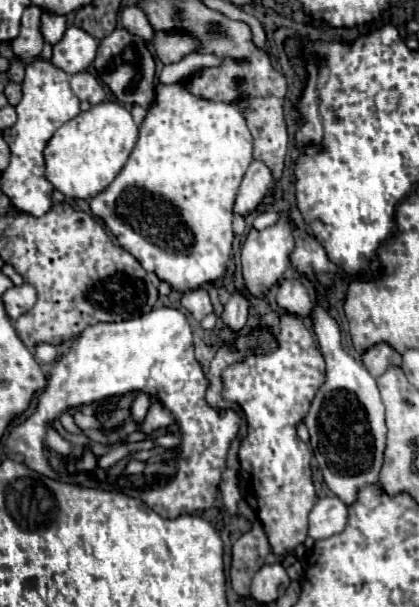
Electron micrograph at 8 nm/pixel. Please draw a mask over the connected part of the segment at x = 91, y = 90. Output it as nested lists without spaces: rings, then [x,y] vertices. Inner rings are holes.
[[[77,72],[77,74],[71,76],[69,82],[71,82],[71,90],[79,96],[79,100],[87,100],[87,102],[91,102],[93,106],[107,100],[103,86],[101,86],[99,80],[97,80],[93,74],[89,74],[89,72]]]

